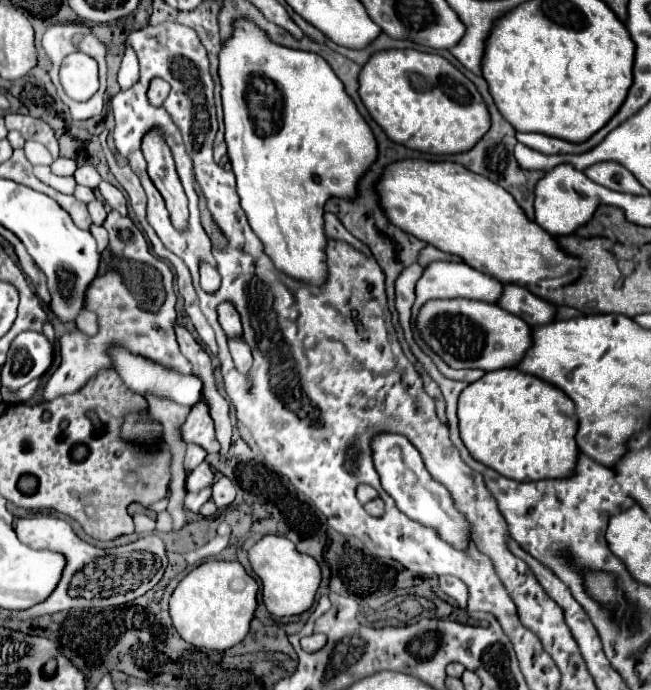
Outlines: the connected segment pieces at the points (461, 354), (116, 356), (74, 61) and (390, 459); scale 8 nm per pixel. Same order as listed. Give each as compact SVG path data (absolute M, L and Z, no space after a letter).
M438 299L420 307L416 317L420 339L440 355L452 369L496 371L516 365L532 345L530 325L494 303L472 299Z
M112 345L108 349L108 357L112 359L112 365L114 365L116 373L122 377L122 381L126 383L126 387L130 391L134 391L134 393L140 393L144 397L146 395L154 395L158 399L168 399L168 401L174 401L174 403L184 405L184 407L194 407L194 403L200 401L202 383L194 375L184 375L184 373L178 373L178 371L174 371L170 367L158 365L156 361L150 361L146 357L140 357L140 355L130 353L122 345Z
M70 53L60 67L60 83L74 101L88 101L98 91L98 63L86 53Z
M392 433L374 435L370 447L372 447L374 469L378 469L382 489L396 501L396 507L402 513L406 513L410 519L436 529L444 541L452 543L458 549L464 549L466 539L470 537L470 525L454 509L450 493L430 477L416 447L404 435L392 435Z

